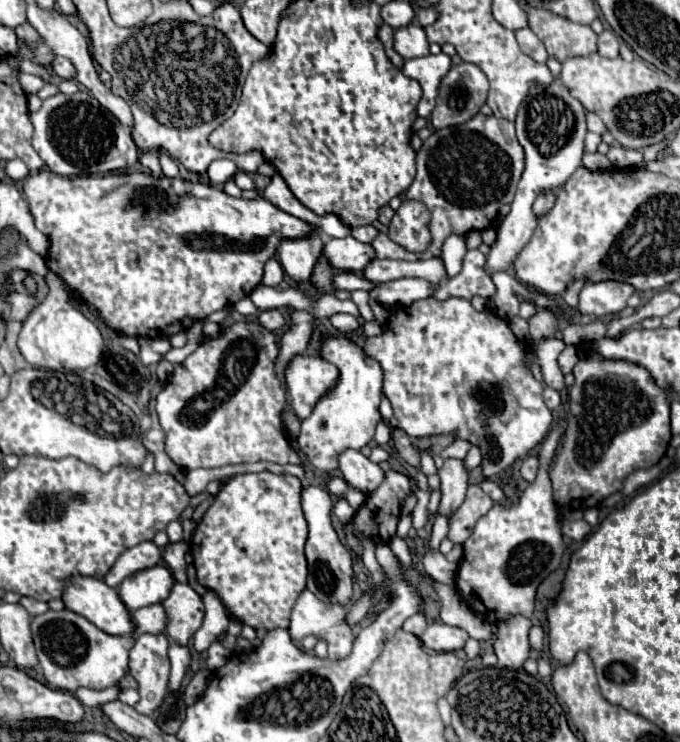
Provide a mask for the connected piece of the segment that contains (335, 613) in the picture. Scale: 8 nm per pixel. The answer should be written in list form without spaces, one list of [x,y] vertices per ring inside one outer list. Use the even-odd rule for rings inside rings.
[[[304,590],[300,594],[296,608],[292,610],[292,616],[290,616],[290,636],[292,636],[292,640],[300,642],[302,638],[306,638],[306,634],[316,636],[316,638],[320,638],[328,644],[328,658],[330,660],[346,658],[352,650],[354,634],[352,634],[350,626],[346,624],[346,608],[342,604],[326,604],[326,602],[318,600],[310,590]]]

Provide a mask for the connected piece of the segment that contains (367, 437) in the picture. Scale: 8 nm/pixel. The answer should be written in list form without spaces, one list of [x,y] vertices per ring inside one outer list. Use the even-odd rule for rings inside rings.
[[[342,336],[324,340],[320,354],[324,360],[338,366],[340,378],[336,388],[316,404],[312,416],[302,420],[298,442],[312,466],[322,472],[334,472],[338,468],[338,456],[344,450],[360,450],[374,438],[376,424],[382,420],[378,412],[382,400],[382,368],[372,358],[366,358],[360,346]]]

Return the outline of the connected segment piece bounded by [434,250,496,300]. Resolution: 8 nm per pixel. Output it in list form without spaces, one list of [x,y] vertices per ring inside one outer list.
[[[470,250],[464,258],[462,272],[450,278],[448,282],[444,280],[438,286],[438,294],[434,294],[434,298],[446,300],[446,298],[458,296],[458,298],[470,300],[470,296],[476,296],[476,294],[482,298],[490,298],[496,292],[496,288],[484,264],[486,264],[486,256],[480,250]]]

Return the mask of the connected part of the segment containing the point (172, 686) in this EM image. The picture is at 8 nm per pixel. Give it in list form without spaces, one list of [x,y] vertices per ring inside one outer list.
[[[172,642],[170,648],[168,648],[168,658],[170,658],[170,666],[172,666],[168,690],[178,690],[180,682],[184,678],[184,672],[186,672],[186,668],[190,664],[190,650],[188,650],[188,646]]]

